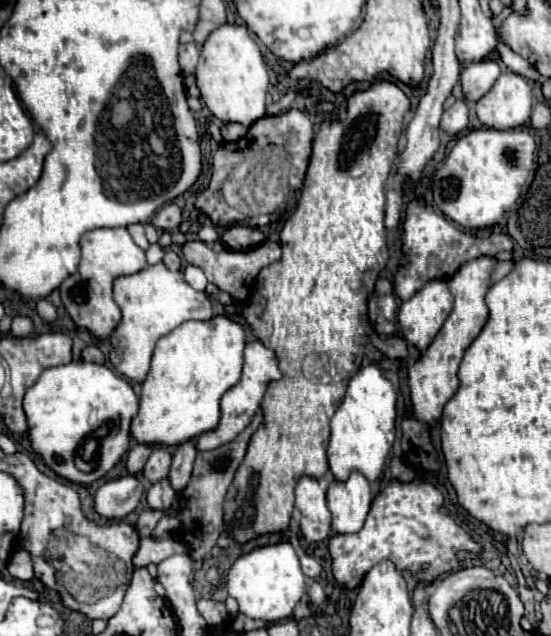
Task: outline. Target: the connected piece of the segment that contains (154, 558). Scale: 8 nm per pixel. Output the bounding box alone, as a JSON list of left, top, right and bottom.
[133,538,187,566]

